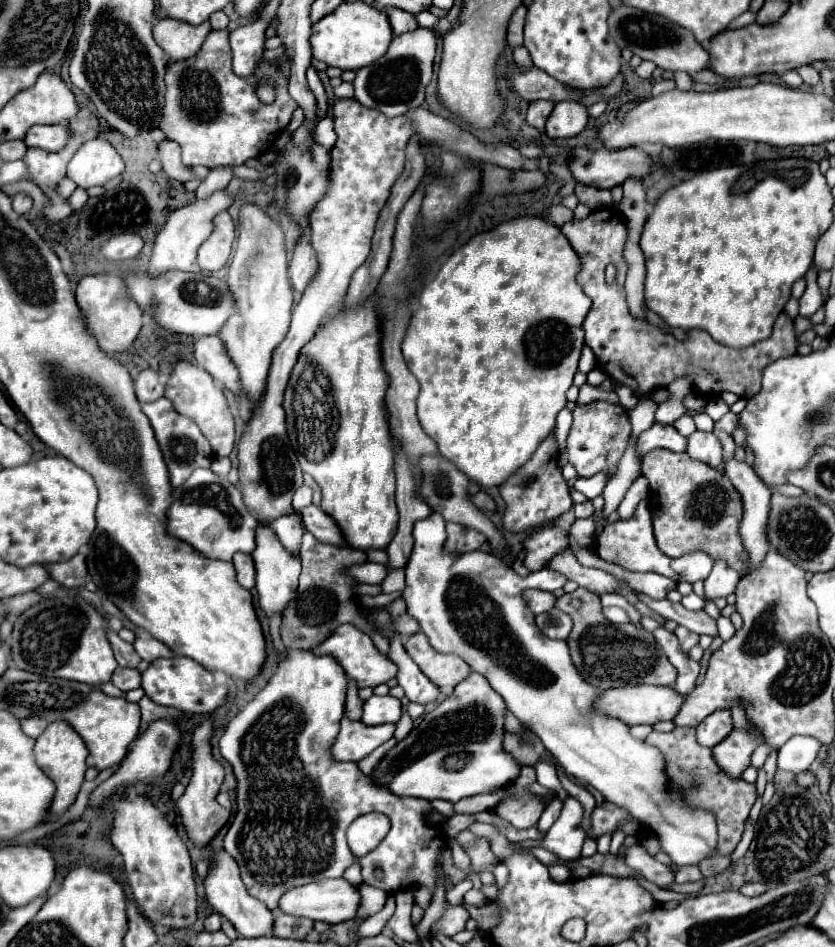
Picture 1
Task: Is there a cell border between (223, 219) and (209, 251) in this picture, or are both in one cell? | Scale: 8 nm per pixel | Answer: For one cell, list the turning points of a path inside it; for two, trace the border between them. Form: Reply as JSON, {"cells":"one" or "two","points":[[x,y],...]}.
{"cells":"one","points":[[219,235]]}

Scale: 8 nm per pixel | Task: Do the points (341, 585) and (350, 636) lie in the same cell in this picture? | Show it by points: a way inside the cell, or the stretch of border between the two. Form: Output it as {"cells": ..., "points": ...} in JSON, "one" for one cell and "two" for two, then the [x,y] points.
{"cells":"two","points":[[312,651],[315,647],[323,644],[325,639],[330,638],[331,633],[335,629],[344,624],[354,625],[359,631],[366,633]]}

